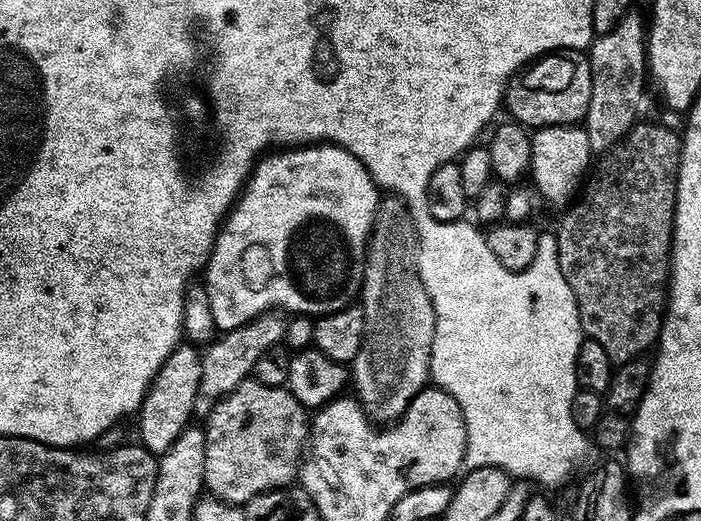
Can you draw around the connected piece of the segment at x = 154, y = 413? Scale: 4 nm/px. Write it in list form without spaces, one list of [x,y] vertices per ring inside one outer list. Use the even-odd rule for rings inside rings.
[[[181,346],[162,366],[156,375],[156,381],[148,389],[148,397],[138,413],[140,420],[139,443],[145,450],[159,458],[178,442],[178,438],[193,423],[192,416],[196,412],[196,401],[200,399],[198,386],[202,382],[202,356],[192,348]]]

